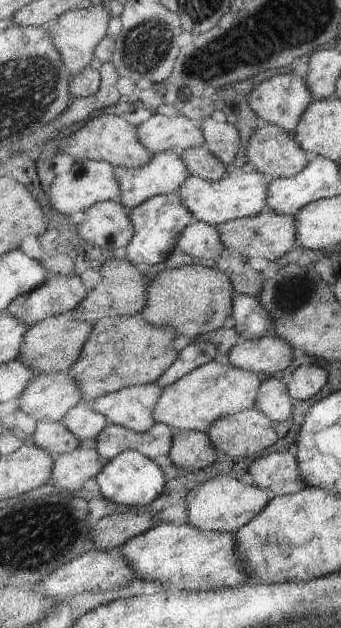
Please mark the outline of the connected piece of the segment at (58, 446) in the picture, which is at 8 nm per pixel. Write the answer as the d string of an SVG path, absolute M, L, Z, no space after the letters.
M38 422L34 433L34 445L47 450L56 459L60 455L79 449L80 439L61 422Z

